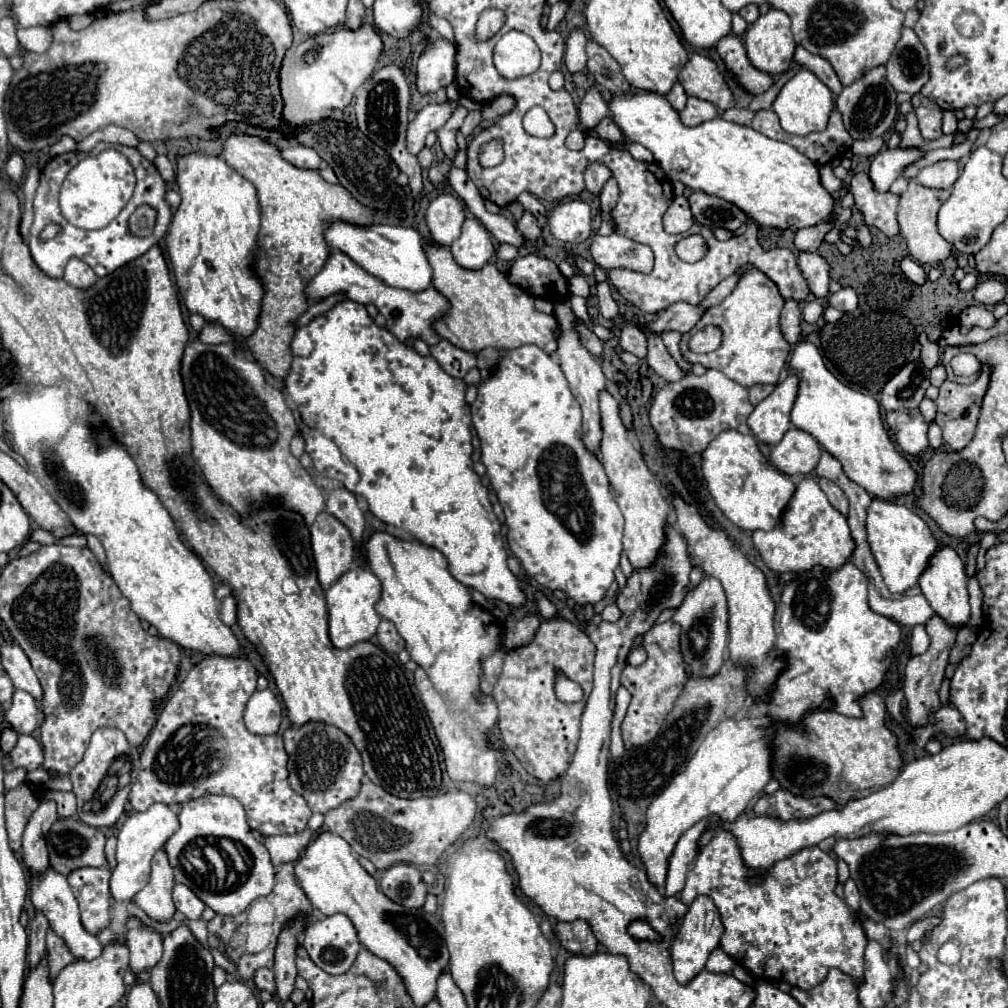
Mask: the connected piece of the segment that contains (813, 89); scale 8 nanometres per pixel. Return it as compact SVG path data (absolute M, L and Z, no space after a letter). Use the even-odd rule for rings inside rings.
M801 69L795 77L791 77L783 85L777 99L773 101L773 111L777 113L781 127L791 135L807 135L813 131L823 131L833 111L833 93L829 91L827 85L823 85L817 79L815 73L811 73L809 69Z

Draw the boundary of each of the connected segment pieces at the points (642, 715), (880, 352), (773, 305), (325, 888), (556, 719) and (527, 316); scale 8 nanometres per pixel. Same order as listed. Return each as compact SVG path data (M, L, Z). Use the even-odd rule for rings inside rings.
M665 621L661 625L655 625L643 639L643 647L647 649L647 661L639 667L627 665L621 675L621 685L629 689L633 695L631 705L627 709L625 721L621 725L623 741L625 747L635 747L649 743L655 739L655 735L661 729L661 723L665 721L667 713L673 709L675 699L681 695L685 683L687 683L687 673L685 673L685 663L679 651L679 631L681 627L673 621Z
M881 231L875 233L873 245L869 249L863 249L861 245L853 245L851 255L843 255L837 245L823 241L819 247L819 253L829 261L831 265L831 279L839 281L843 287L853 287L859 295L859 307L853 313L845 313L837 323L827 323L821 331L821 347L823 347L823 357L825 357L825 365L827 369L847 387L851 389L859 389L863 393L875 395L883 389L883 385L909 361L917 361L919 359L919 335L927 333L929 341L939 341L941 333L953 325L959 323L959 313L973 305L973 297L971 293L963 293L957 287L957 281L953 279L955 273L955 259L949 257L945 261L945 275L931 283L923 283L923 285L915 285L913 281L909 281L903 271L899 269L901 259L905 257L905 239L903 237L895 237L889 239L885 237Z
M749 269L741 275L737 289L729 297L725 297L717 307L707 309L703 319L693 329L697 331L707 325L719 327L723 333L721 347L705 355L693 355L687 347L691 333L685 333L679 343L679 349L689 363L701 363L707 369L717 369L725 373L729 379L737 381L739 385L745 387L767 383L775 385L791 351L791 345L785 341L779 327L781 309L783 309L783 297L779 295L777 285L759 269Z
M319 831L319 835L315 835L315 839L305 847L305 853L295 861L295 877L315 909L319 909L323 915L343 913L353 921L361 945L397 969L415 1005L427 1005L435 999L437 977L449 967L449 951L443 939L443 925L435 915L427 915L423 909L405 909L403 905L397 905L385 897L379 891L377 881L361 867L349 843L331 831Z
M555 617L543 621L535 639L525 645L511 649L505 657L503 671L493 689L493 697L499 705L499 729L507 747L519 747L523 761L529 763L533 775L541 781L559 777L571 763L579 741L581 715L587 697L593 689L593 659L595 645L589 637L573 623ZM555 669L561 669L569 679L577 681L583 689L583 701L561 703L555 697Z
M431 245L427 249L427 259L433 267L433 287L443 293L451 303L449 313L445 313L435 323L435 331L443 339L475 355L487 347L509 351L527 343L545 349L545 353L549 355L555 353L559 339L557 317L537 311L533 307L533 297L523 289L511 285L505 275L497 271L495 265L487 263L479 271L461 269L449 253L449 247L443 245Z

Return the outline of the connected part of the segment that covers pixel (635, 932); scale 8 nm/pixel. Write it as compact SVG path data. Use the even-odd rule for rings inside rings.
M635 919L629 923L627 933L635 939L635 941L661 941L661 935L645 921L645 919Z

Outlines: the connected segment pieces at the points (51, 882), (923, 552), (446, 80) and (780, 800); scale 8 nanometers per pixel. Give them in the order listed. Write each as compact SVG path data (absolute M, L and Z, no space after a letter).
M49 867L41 877L33 877L31 879L31 901L33 901L35 909L47 917L51 931L57 933L67 943L67 947L75 959L91 961L101 955L103 945L99 943L99 939L95 935L89 935L79 921L79 905L77 905L77 899L73 897L73 891L71 891L65 875L57 873L53 867Z
M875 499L867 509L867 541L891 593L905 593L905 589L913 589L919 583L921 573L929 567L929 559L939 549L939 541L919 515L903 505L879 499Z
M437 39L417 61L417 87L421 93L435 93L455 81L455 45Z
M779 789L773 795L761 795L753 811L757 815L771 815L787 821L787 819L809 819L829 809L839 809L839 805L827 797L801 799L791 795L789 791Z

